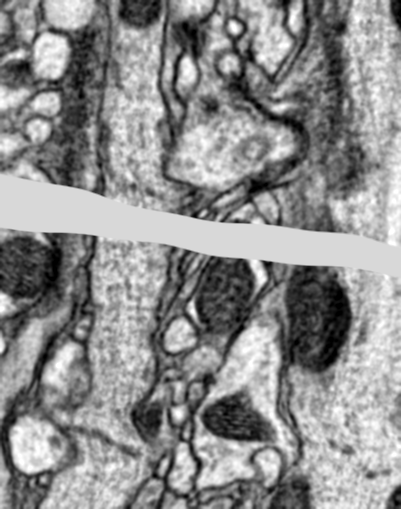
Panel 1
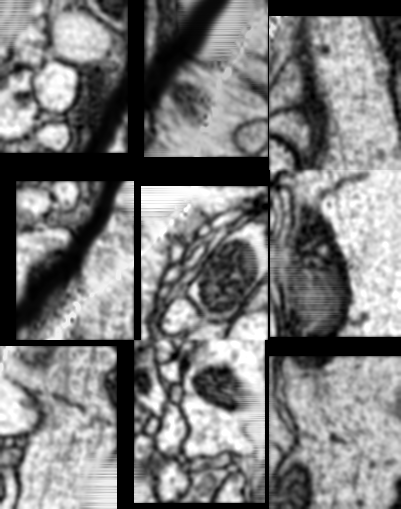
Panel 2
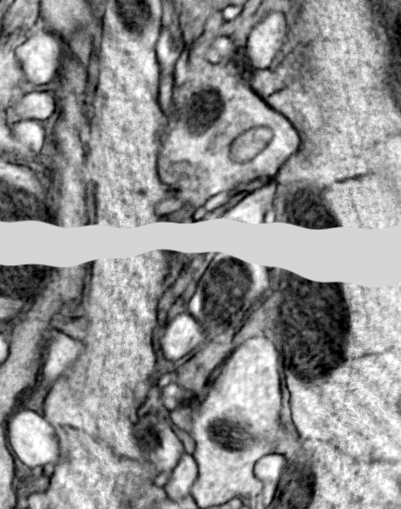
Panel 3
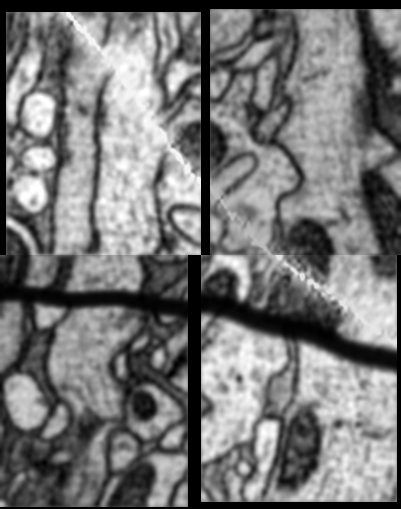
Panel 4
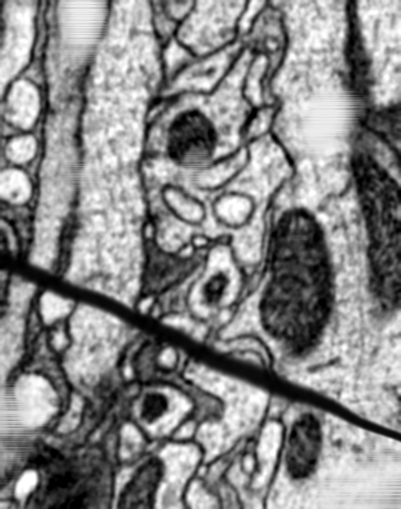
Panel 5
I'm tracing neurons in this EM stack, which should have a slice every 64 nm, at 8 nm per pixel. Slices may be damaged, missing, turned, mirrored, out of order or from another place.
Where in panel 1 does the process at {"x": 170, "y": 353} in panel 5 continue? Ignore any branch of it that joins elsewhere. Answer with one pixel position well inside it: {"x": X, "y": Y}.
{"x": 180, "y": 386}

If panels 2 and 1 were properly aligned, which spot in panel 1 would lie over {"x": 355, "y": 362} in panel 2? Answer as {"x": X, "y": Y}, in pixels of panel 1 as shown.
{"x": 355, "y": 365}

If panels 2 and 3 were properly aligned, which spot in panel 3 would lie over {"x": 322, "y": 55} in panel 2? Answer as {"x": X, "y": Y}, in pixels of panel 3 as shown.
{"x": 333, "y": 46}

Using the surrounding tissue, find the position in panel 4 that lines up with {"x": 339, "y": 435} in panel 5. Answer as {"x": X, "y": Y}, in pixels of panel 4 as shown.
{"x": 339, "y": 421}

